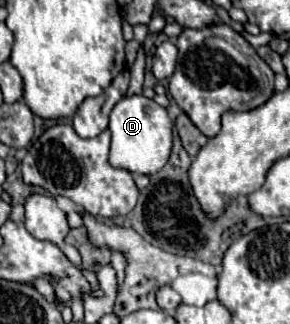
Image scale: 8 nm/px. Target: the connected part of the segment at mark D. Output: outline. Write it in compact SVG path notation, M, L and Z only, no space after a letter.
M124 96L110 112L108 130L112 134L110 164L128 172L138 172L152 176L168 162L172 150L172 120L166 108L158 106L154 100L140 96Z

